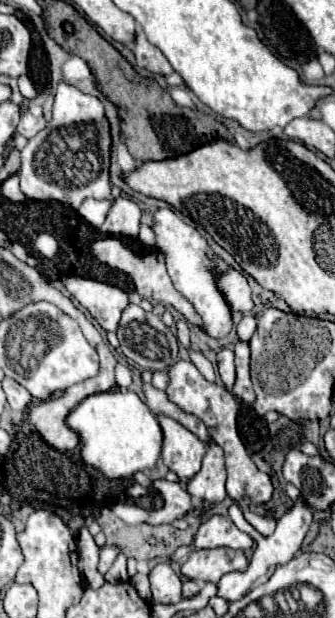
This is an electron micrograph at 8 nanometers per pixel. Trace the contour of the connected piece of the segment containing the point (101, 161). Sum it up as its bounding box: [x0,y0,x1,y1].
[21,83,109,209]

